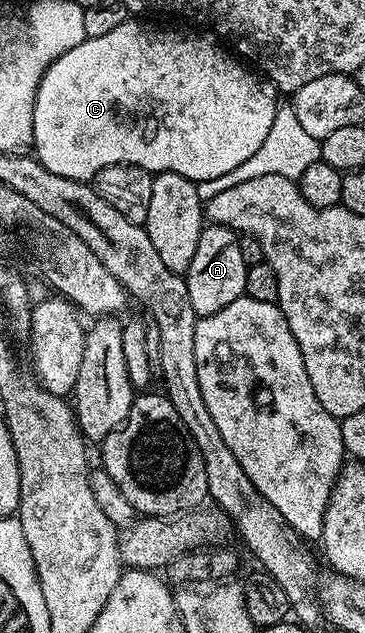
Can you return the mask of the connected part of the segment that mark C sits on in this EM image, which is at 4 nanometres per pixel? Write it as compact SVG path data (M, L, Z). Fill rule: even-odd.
M129 18L121 22L117 30L109 30L109 34L101 34L101 38L82 40L77 46L73 46L73 50L61 54L43 71L39 89L35 94L31 142L35 159L45 170L49 170L49 174L57 174L69 180L91 182L102 168L126 166L143 168L152 174L156 172L181 174L196 182L217 179L229 174L237 166L241 166L246 159L252 158L253 154L260 150L261 144L269 138L271 130L276 127L275 96L277 97L277 89L270 80L260 78L246 63L236 59L222 43L216 42L210 35L207 35L208 37L198 36L195 32L178 32L175 28L150 28L149 25L142 24L139 20L142 19Z

